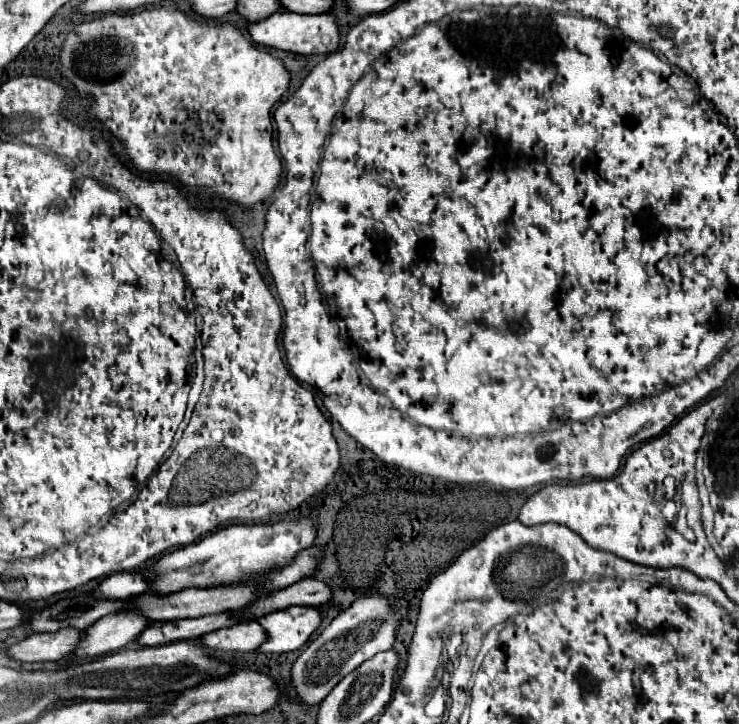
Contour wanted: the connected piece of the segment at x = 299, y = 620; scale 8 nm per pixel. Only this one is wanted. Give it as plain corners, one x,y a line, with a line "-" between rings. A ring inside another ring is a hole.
289,607
267,613
257,619
267,631
267,641
259,647
263,653
287,653
301,649
311,633
321,625
317,607

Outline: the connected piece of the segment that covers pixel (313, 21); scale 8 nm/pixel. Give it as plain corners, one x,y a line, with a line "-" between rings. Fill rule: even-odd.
275,13
265,21
253,23
249,33
255,43
269,45
283,51
293,51
299,55
329,55
339,49
339,23
335,15
301,15
301,13

